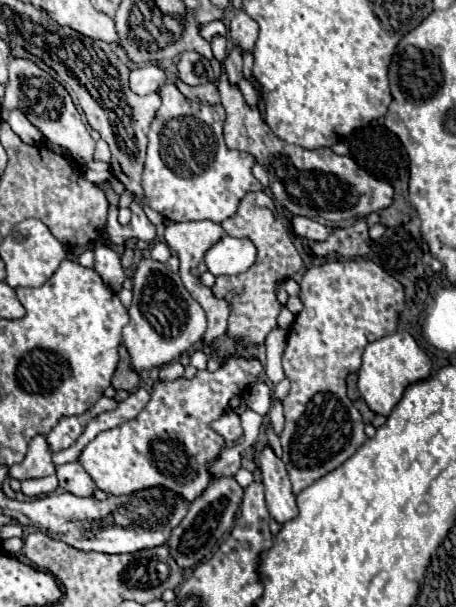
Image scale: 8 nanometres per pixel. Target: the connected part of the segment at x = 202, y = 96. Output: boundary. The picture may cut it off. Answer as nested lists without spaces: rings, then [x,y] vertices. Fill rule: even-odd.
[[[175,82],[179,92],[189,98],[189,100],[199,100],[199,102],[207,102],[207,104],[219,104],[219,90],[217,86],[211,84],[203,84],[203,86],[187,86],[183,82]]]

